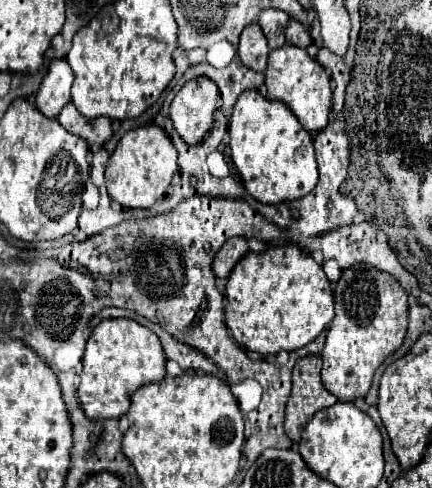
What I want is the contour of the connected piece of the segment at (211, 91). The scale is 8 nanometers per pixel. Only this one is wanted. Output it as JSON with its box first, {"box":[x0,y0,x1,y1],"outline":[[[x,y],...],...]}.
{"box":[170,77,218,145],"outline":[[[208,77],[188,81],[170,105],[174,129],[188,145],[196,145],[210,131],[218,103],[218,87]]]}

